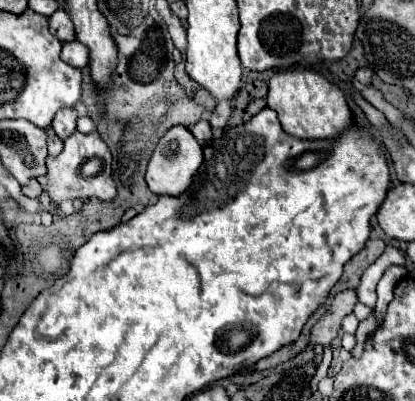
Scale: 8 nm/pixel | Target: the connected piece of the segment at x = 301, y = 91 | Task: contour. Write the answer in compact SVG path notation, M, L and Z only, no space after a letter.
M293 69L293 71L275 73L269 81L267 107L277 111L283 131L299 139L335 137L343 133L351 121L351 111L345 93L327 77L311 69Z

